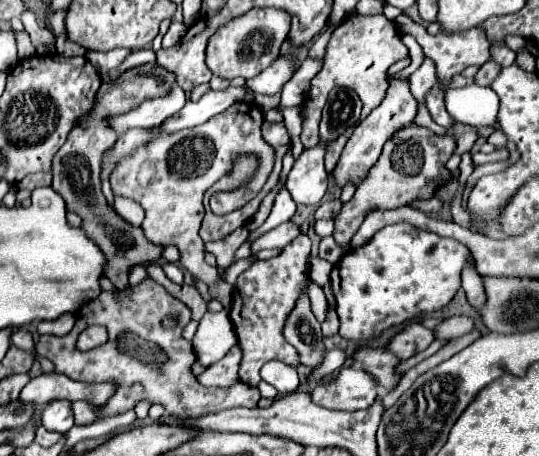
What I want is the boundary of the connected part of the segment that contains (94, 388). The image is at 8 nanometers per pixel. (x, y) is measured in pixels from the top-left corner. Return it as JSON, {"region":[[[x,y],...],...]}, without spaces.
{"region":[[[41,374],[21,392],[21,404],[45,404],[51,400],[87,400],[95,406],[107,402],[115,384],[81,384],[63,374]]]}

